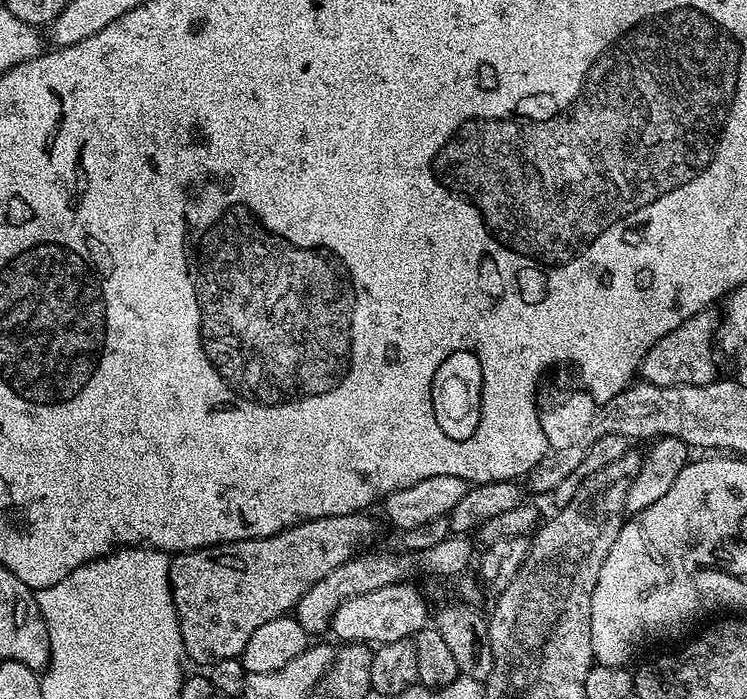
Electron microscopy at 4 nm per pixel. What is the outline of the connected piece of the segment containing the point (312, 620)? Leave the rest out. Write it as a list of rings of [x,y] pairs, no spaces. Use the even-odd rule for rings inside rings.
[[[388,554],[363,556],[355,556],[343,563],[342,566],[338,566],[337,570],[326,574],[326,577],[315,583],[296,604],[295,618],[309,632],[309,635],[316,636],[318,632],[326,632],[331,627],[334,611],[347,598],[380,590],[384,586],[399,583],[405,577],[401,564],[394,557]]]

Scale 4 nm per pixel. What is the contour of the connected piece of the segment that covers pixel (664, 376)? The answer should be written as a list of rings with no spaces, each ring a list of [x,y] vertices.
[[[705,310],[694,314],[678,330],[670,330],[642,358],[640,363],[639,379],[646,384],[654,386],[682,386],[683,384],[693,384],[702,386],[717,379],[716,360],[712,357],[714,352],[714,341],[718,331],[718,316],[712,310]]]

